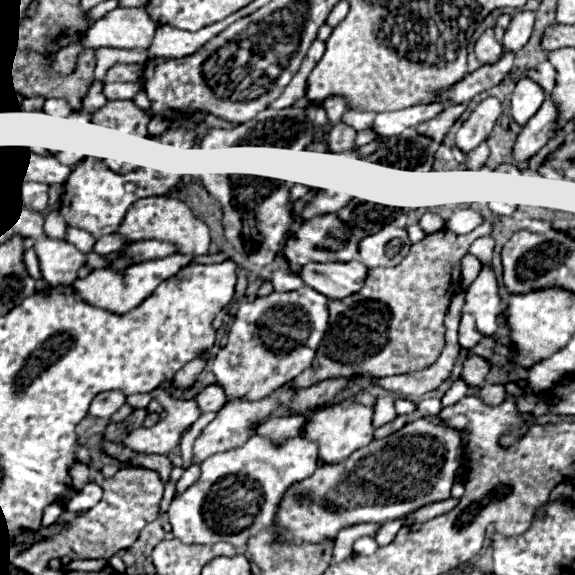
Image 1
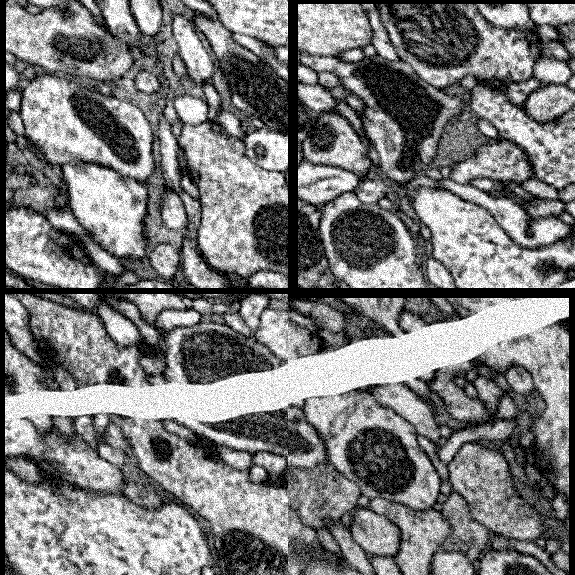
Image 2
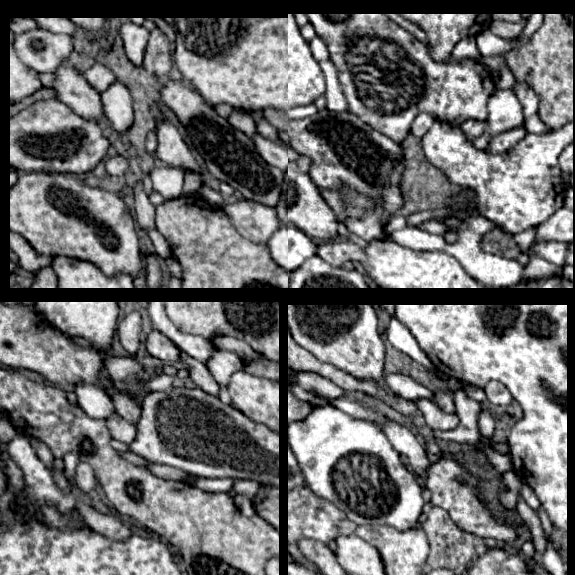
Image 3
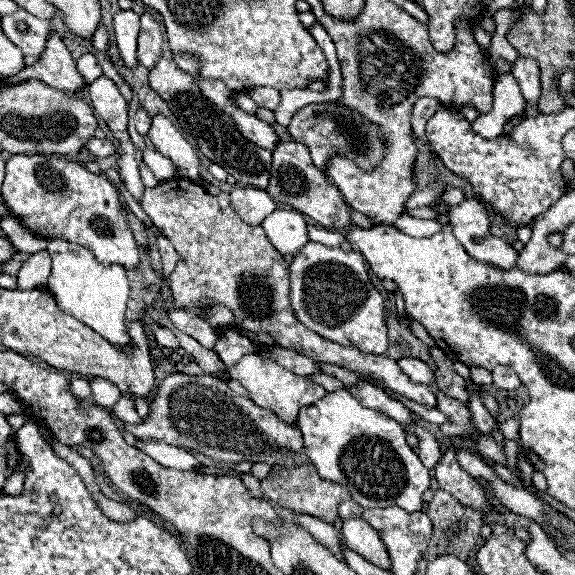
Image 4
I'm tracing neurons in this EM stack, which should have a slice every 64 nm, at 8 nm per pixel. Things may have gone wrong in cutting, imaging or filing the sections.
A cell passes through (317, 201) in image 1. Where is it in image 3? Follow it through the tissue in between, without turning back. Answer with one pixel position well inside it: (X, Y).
(274, 153)

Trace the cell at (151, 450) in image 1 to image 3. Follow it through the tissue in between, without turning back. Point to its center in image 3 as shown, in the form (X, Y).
(439, 421)

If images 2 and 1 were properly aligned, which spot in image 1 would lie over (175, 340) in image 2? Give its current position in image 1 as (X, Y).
(453, 445)

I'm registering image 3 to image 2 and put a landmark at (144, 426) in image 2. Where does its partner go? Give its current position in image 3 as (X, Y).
(114, 464)

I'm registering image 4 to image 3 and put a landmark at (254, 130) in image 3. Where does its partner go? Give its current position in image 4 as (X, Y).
(245, 113)

